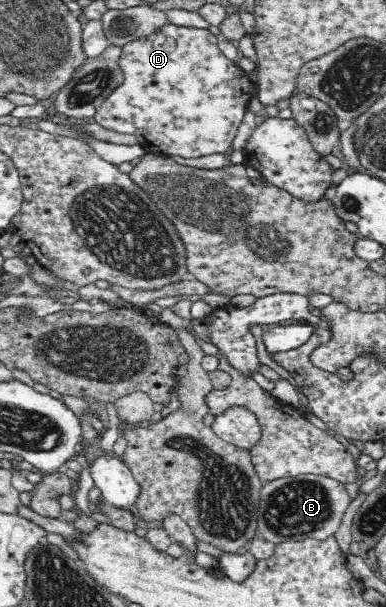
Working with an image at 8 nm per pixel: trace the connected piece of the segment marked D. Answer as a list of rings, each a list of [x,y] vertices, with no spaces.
[[[167,24],[145,37],[139,37],[139,39],[122,45],[119,68],[123,72],[123,81],[101,103],[101,108],[97,109],[95,115],[93,115],[95,121],[105,129],[137,136],[138,143],[149,154],[160,154],[161,156],[179,155],[179,157],[193,159],[193,157],[203,157],[213,153],[222,154],[225,151],[229,151],[229,147],[232,147],[231,141],[233,141],[233,137],[237,133],[237,127],[241,125],[243,115],[248,110],[249,101],[254,97],[254,90],[252,81],[247,76],[247,72],[241,69],[236,62],[227,59],[219,50],[217,46],[219,39],[220,37],[215,36],[208,29]]]

